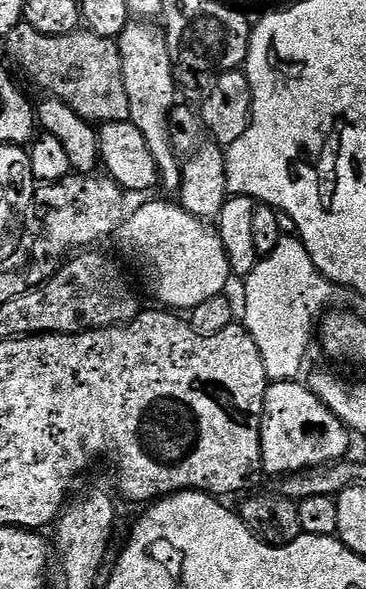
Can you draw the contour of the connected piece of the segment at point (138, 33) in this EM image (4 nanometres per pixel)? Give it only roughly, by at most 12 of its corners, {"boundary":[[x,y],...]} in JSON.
{"boundary":[[162,33],[119,35],[131,123],[141,128],[159,186],[178,191],[170,142],[177,87]]}

